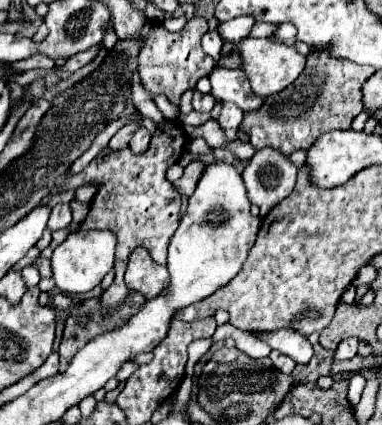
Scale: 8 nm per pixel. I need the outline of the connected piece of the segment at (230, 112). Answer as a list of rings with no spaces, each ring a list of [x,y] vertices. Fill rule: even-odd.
[[[222,103],[222,111],[220,111],[220,117],[218,117],[218,123],[224,127],[228,141],[236,139],[236,131],[238,131],[238,125],[242,121],[242,113],[244,111],[238,109],[234,103]]]

